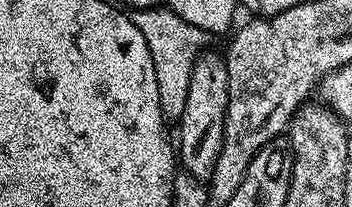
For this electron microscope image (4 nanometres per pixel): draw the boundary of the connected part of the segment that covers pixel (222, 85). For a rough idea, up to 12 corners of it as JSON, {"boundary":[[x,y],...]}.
{"boundary":[[202,53],[183,104],[179,160],[208,180],[223,144],[224,57]]}

